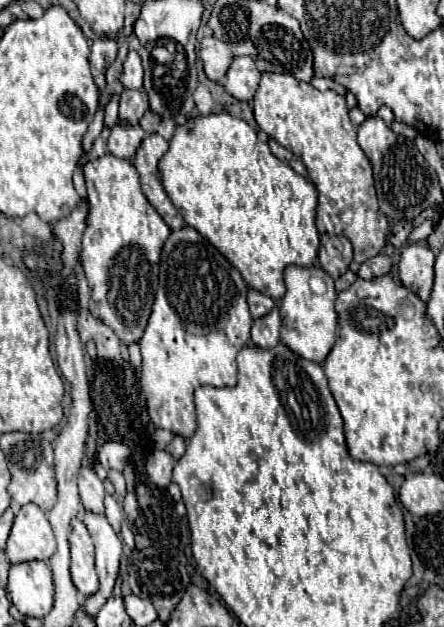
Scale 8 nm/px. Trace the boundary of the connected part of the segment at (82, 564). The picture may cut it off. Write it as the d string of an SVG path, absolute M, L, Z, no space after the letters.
M71 520L69 532L71 546L71 578L83 596L93 596L99 588L95 564L93 564L93 544L91 536L81 520Z

